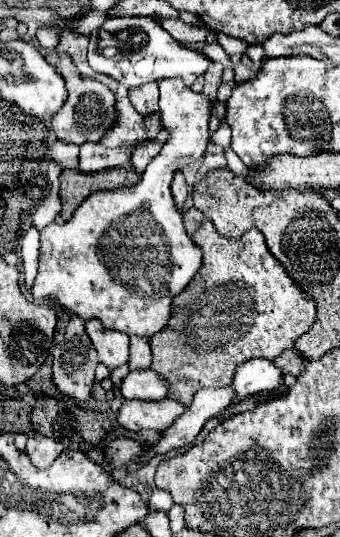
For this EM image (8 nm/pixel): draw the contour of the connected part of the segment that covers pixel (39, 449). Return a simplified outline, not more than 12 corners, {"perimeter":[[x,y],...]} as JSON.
{"perimeter":[[43,436],[27,440],[27,454],[37,468],[47,468],[63,444]]}

